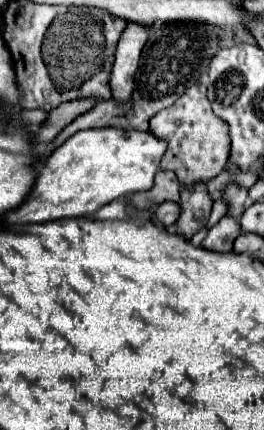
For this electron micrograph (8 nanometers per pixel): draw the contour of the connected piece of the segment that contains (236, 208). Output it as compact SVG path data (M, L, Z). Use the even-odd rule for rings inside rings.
M228 185L228 189L224 191L222 197L230 203L228 215L232 215L234 219L238 219L238 217L242 215L242 205L246 203L248 191L246 191L246 189L240 189L240 187L236 187L236 185Z

